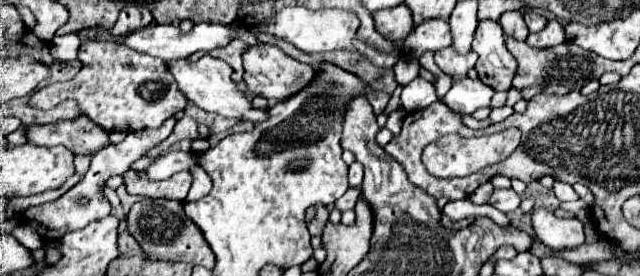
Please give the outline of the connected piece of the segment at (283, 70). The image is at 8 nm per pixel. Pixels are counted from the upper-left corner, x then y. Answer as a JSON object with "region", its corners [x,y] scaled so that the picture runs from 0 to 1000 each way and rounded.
{"region":[[[403,159],[391,167],[391,181],[378,203],[381,210],[381,297],[391,333],[422,355],[422,362],[450,362],[450,348],[459,348],[475,319],[475,304],[484,304],[484,290],[494,275],[497,246],[472,232],[453,203],[447,203],[438,174],[422,159]]]}

